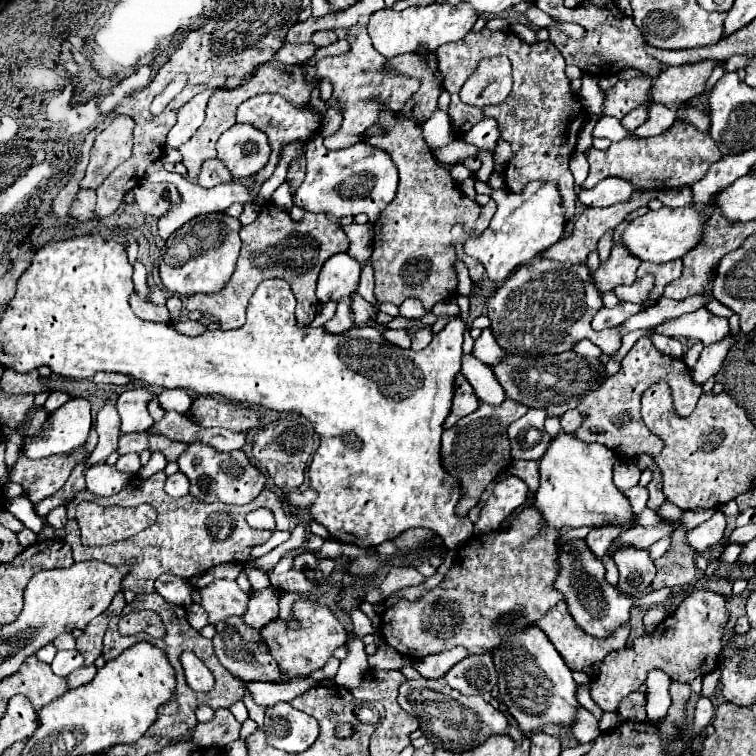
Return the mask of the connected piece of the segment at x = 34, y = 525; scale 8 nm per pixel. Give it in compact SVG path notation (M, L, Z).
M16 496L16 498L12 498L12 500L6 500L4 508L6 508L10 514L14 514L26 528L34 530L36 534L42 530L44 518L36 516L34 504L32 504L26 496Z

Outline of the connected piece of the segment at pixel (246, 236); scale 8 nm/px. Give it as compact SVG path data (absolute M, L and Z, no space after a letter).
M268 202L260 208L258 218L252 224L242 226L240 238L242 238L242 250L240 250L238 266L226 288L220 290L218 294L188 296L184 300L186 310L188 312L198 310L202 314L208 314L216 318L222 330L234 330L244 324L248 300L258 288L258 284L268 278L284 278L290 284L300 304L300 324L308 326L318 314L318 306L320 306L316 298L316 278L322 264L332 254L348 250L348 238L344 236L342 228L336 222L332 222L326 214L312 214L312 212L306 212L300 222L294 222L288 218L284 210L278 210L272 202Z

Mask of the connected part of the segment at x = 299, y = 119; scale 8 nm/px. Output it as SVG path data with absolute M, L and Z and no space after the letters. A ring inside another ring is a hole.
M260 94L260 96L254 96L250 100L246 100L244 104L238 106L238 114L236 114L236 120L238 122L246 122L246 124L252 124L256 126L258 130L266 132L268 134L268 140L270 140L270 148L272 148L272 156L270 156L270 162L254 176L256 184L262 184L264 180L268 180L276 168L276 162L280 158L280 150L282 146L294 142L294 140L310 140L316 132L318 132L318 124L314 122L314 116L312 116L312 110L306 106L306 108L294 108L292 104L288 104L282 96L276 96L276 94Z

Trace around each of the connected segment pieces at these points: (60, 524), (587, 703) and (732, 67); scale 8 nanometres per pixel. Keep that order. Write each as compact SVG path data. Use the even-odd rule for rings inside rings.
M60 506L60 508L54 508L48 516L46 516L46 522L52 524L54 528L64 528L66 522L68 522L68 516L66 516L66 508Z
M582 684L578 686L578 692L576 692L576 699L584 708L588 708L588 710L594 710L594 716L596 718L600 718L600 714L602 714L602 710L594 704L590 696L590 686L588 684Z
M732 56L732 58L726 62L726 72L736 72L736 70L740 70L740 68L746 68L750 60L752 60L750 56Z

